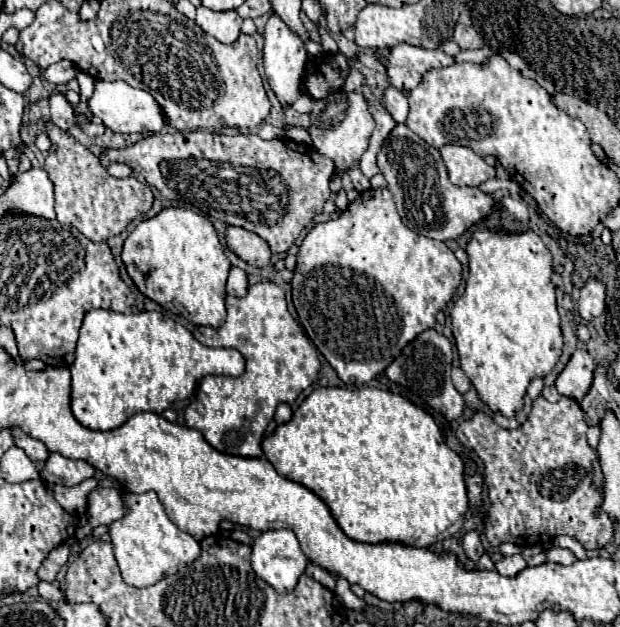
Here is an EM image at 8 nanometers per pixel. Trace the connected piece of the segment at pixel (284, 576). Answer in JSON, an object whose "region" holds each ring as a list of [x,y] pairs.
{"region":[[[279,529],[265,531],[255,539],[251,567],[277,593],[291,593],[307,567],[307,559],[295,533]]]}

